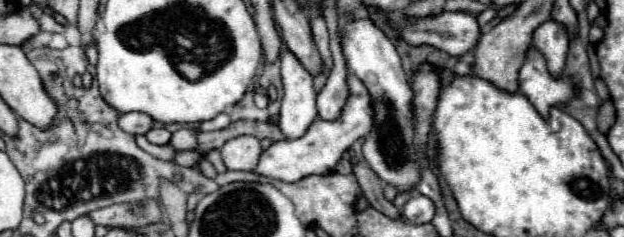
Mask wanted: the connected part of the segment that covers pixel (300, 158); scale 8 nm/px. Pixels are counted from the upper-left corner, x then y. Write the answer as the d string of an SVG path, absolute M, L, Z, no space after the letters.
M348 74L348 84L350 84L350 98L338 120L326 122L326 120L318 118L312 122L312 126L308 128L308 132L302 138L274 142L268 150L262 152L260 162L254 168L254 174L266 176L272 180L280 180L280 182L298 182L312 174L332 172L336 162L344 154L344 150L348 150L358 138L364 138L372 130L372 124L374 124L372 96L370 96L368 88L358 78L354 78L354 74Z

